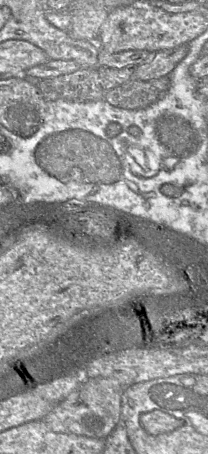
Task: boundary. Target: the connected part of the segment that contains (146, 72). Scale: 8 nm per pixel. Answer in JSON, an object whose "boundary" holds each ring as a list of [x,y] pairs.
{"boundary":[[[187,44],[158,51],[152,54],[149,60],[134,67],[133,79],[149,81],[169,76],[187,53]]]}

